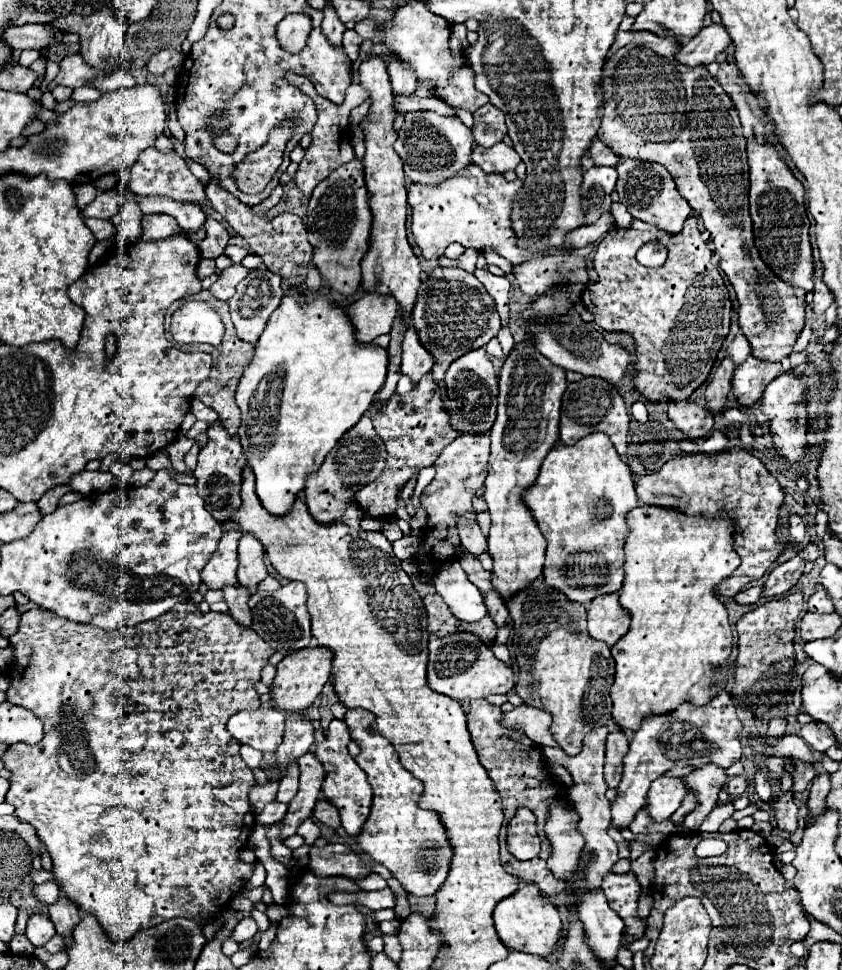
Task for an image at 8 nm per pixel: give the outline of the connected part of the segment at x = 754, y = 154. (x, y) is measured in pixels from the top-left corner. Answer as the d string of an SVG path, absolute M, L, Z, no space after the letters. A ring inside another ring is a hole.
M758 138L748 142L748 164L750 164L750 216L754 226L754 244L766 266L784 282L814 290L812 274L812 250L808 240L808 216L804 208L804 188L794 178L790 168L782 162L774 146L762 144Z

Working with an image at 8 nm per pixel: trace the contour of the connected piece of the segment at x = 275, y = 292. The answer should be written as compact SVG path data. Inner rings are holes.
M260 268L260 270L252 270L236 288L236 294L228 300L228 306L230 306L230 316L232 316L232 322L234 322L234 328L236 328L236 334L240 340L244 342L250 342L250 344L256 344L264 326L266 326L266 320L270 318L270 314L280 306L280 300L282 300L282 282L278 280L278 276L266 272L266 268Z

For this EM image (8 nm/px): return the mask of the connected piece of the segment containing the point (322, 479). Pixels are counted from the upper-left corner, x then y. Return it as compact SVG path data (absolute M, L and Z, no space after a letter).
M364 414L362 420L354 428L350 428L350 432L346 432L346 436L342 436L342 440L332 448L322 468L314 472L314 476L310 476L310 480L306 482L304 496L312 518L324 526L340 522L340 516L346 512L346 508L354 504L356 492L380 476L386 464L384 458L386 458L384 442L374 432L370 414Z

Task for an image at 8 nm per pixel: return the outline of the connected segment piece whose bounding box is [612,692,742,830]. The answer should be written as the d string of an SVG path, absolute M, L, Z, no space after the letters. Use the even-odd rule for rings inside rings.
M722 692L722 696L716 696L702 708L682 704L682 708L666 716L648 716L648 720L642 722L640 730L634 732L630 752L624 758L622 782L618 786L616 798L612 800L612 826L618 830L628 828L638 810L646 806L646 792L652 780L674 766L690 764L694 768L700 768L704 764L716 764L720 768L730 768L742 756L742 744L738 738L740 730L742 726L728 692ZM678 748L688 748L688 752L680 752Z

